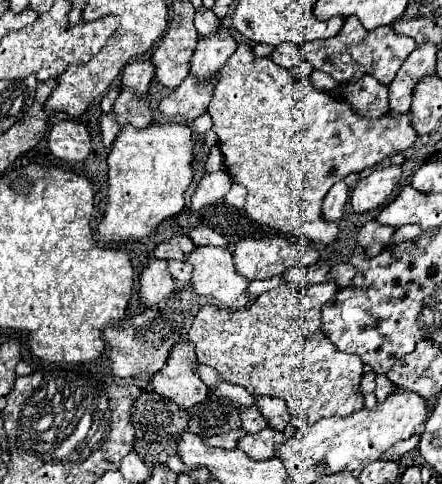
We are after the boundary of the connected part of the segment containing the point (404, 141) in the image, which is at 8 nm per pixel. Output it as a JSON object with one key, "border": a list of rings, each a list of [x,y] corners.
{"border":[[[241,42],[225,64],[207,112],[213,120],[211,130],[219,138],[227,174],[233,182],[243,184],[249,190],[245,204],[247,216],[257,224],[265,224],[279,232],[299,234],[325,244],[333,242],[337,236],[337,224],[323,220],[321,212],[321,202],[327,190],[347,174],[369,168],[389,154],[403,152],[417,140],[409,112],[395,116],[389,110],[381,118],[363,118],[355,108],[351,108],[351,104],[347,104],[345,98],[335,98],[327,90],[317,90],[311,84],[311,66],[307,62],[293,70],[285,70],[271,58],[257,58],[247,42]]]}

